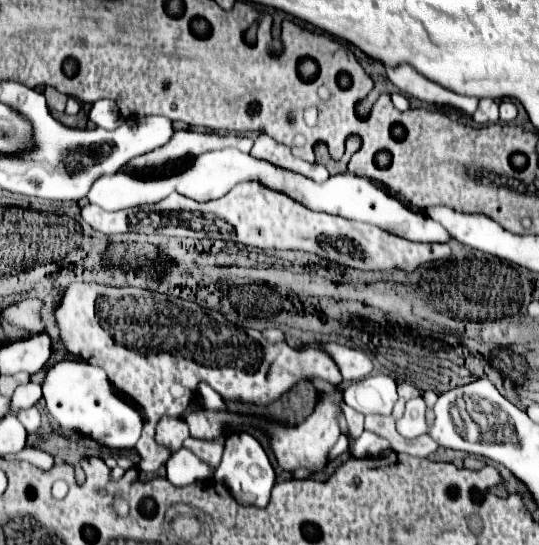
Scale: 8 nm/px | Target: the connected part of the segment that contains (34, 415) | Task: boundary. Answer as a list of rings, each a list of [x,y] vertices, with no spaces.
[[[30,407],[30,409],[26,409],[26,411],[20,411],[20,413],[18,413],[18,419],[22,421],[22,425],[26,427],[26,431],[28,431],[30,435],[38,433],[40,427],[42,427],[42,417],[40,417],[40,413],[38,413],[36,407]]]

